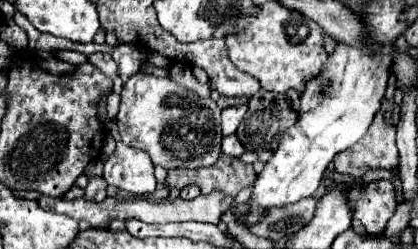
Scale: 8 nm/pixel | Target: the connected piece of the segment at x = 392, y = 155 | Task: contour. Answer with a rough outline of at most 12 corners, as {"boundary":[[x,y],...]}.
{"boundary":[[393,83],[365,139],[333,159],[335,171],[361,179],[397,169],[399,105]]}

